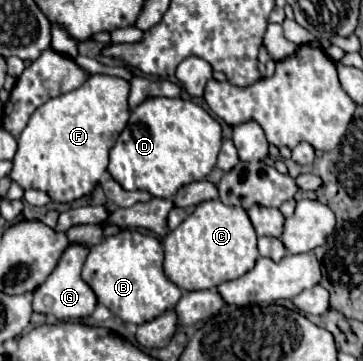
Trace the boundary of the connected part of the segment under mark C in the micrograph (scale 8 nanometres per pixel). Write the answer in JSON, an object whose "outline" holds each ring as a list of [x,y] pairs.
{"outline":[[[218,199],[196,205],[194,213],[188,215],[180,227],[170,231],[164,245],[164,273],[172,283],[184,291],[212,289],[224,281],[232,281],[248,273],[256,259],[256,231],[248,213],[242,207],[224,205]]]}

